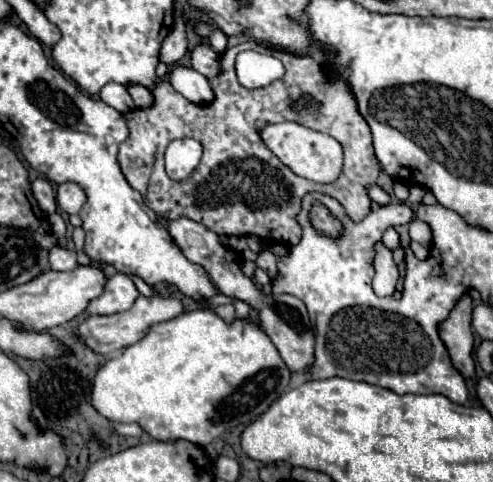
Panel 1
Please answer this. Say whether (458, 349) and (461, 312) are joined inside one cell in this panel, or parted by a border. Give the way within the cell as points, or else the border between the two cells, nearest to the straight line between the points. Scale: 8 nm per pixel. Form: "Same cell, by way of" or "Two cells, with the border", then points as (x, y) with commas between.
Same cell, by way of (459, 331)

